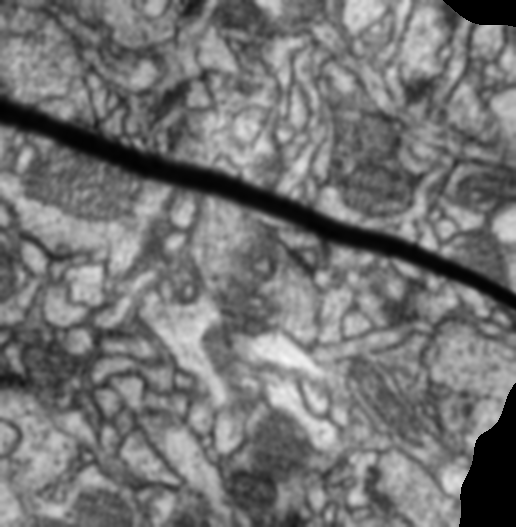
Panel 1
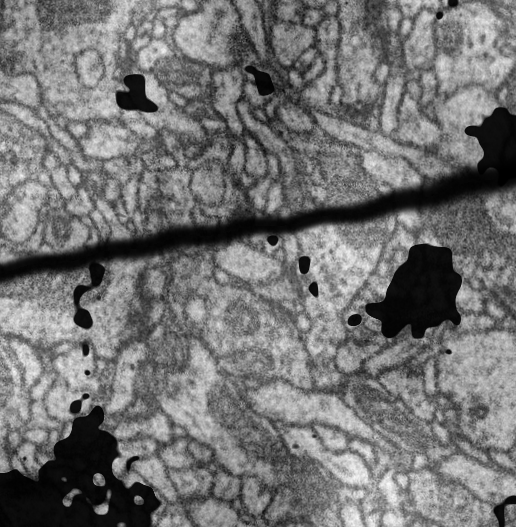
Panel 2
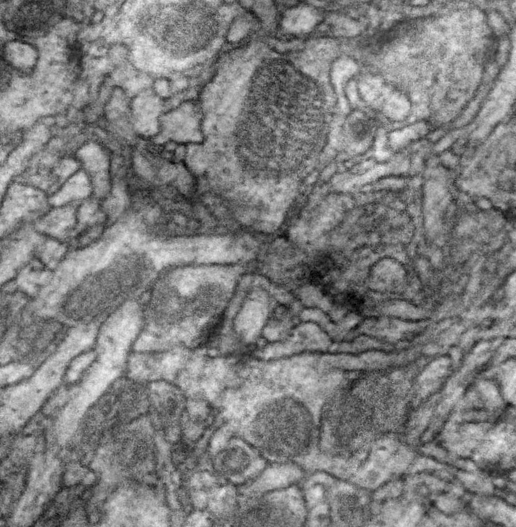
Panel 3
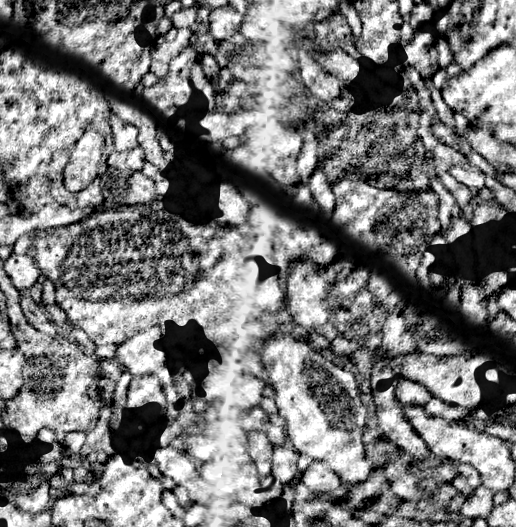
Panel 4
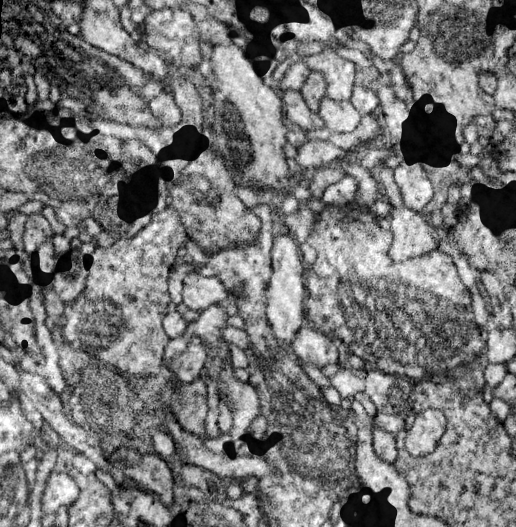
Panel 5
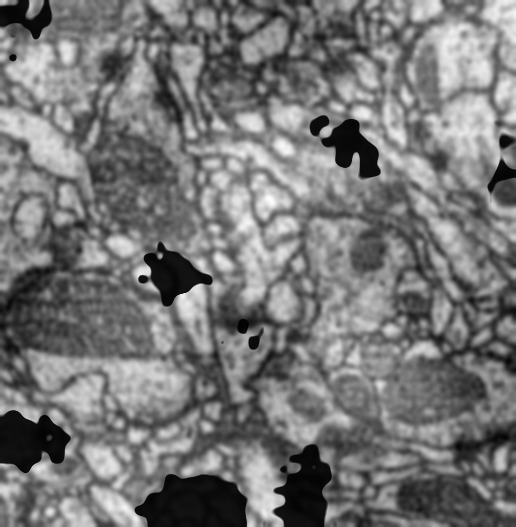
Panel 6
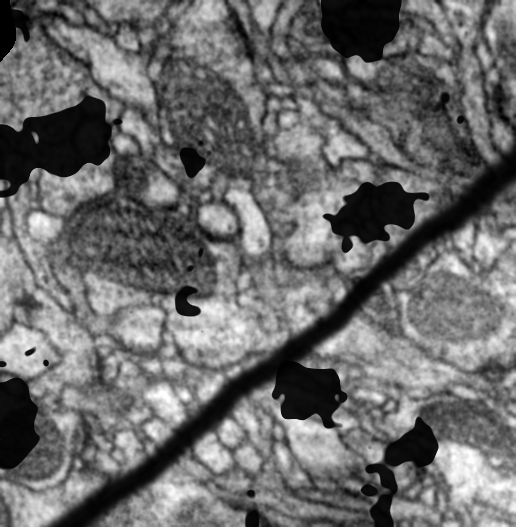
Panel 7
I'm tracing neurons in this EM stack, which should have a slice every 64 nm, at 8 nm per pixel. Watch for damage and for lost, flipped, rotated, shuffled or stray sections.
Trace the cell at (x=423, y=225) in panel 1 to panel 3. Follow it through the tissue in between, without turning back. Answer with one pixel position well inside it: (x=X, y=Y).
(x=276, y=476)

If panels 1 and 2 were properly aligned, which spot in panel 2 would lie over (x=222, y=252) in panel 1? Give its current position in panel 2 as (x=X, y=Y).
(x=201, y=312)

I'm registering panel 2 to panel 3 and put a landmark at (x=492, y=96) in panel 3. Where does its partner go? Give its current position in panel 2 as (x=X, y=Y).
(x=11, y=95)

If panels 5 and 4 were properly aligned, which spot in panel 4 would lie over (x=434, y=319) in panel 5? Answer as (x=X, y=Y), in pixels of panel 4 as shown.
(x=98, y=276)

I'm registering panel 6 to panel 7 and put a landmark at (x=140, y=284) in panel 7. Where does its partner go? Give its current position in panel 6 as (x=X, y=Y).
(x=79, y=351)

